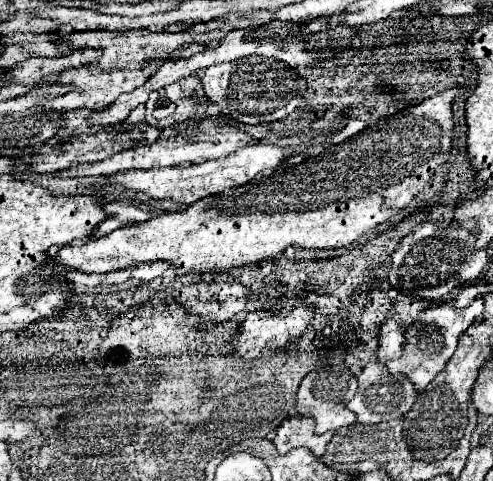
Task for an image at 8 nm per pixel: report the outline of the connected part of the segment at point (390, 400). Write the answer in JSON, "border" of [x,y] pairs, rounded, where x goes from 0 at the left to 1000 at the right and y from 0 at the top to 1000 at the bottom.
{"border":[[[753,751],[740,759],[740,767],[732,771],[732,780],[724,784],[728,792],[728,809],[720,817],[720,825],[704,838],[704,850],[720,859],[724,879],[732,884],[761,884],[761,879],[777,879],[777,875],[793,875],[801,867],[822,863],[822,854],[834,850],[834,842],[846,830],[846,813],[838,805],[838,796],[830,796],[830,788],[822,788],[822,780],[797,780],[785,771],[785,763],[777,755]]]}

